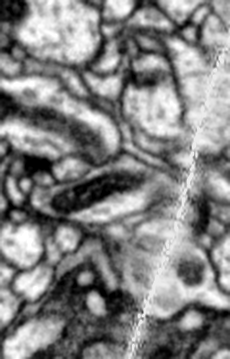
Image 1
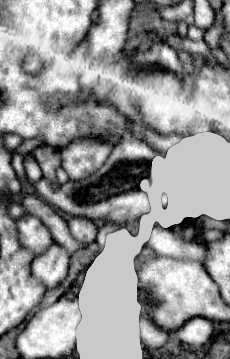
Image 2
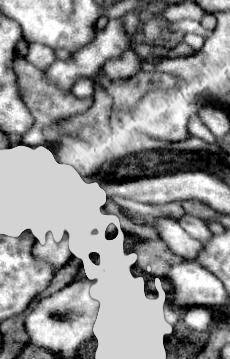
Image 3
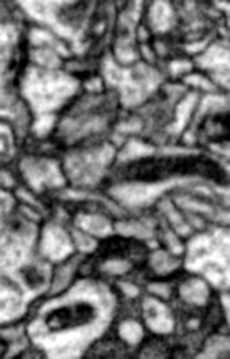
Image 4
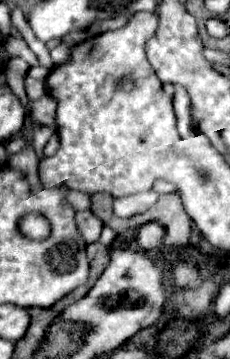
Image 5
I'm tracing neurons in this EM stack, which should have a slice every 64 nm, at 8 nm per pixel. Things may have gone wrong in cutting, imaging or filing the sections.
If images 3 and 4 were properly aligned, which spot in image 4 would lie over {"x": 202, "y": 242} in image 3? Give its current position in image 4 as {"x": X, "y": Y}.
{"x": 193, "y": 242}

